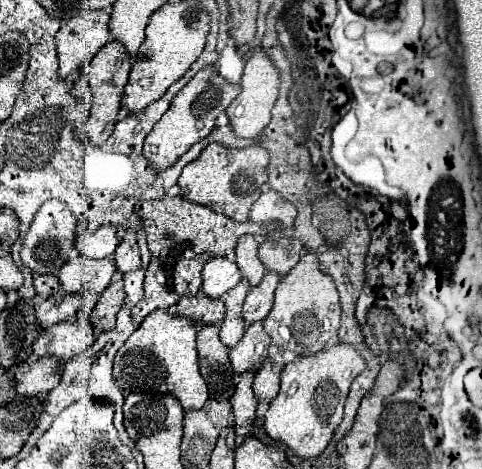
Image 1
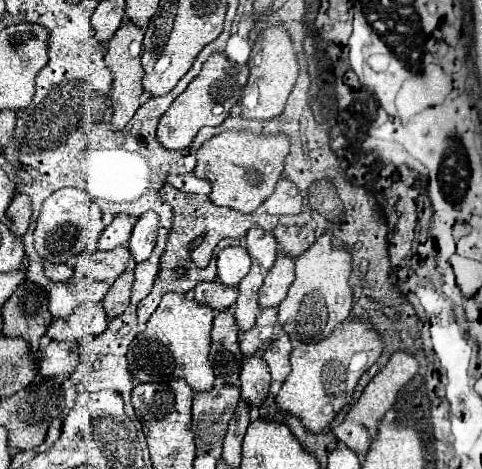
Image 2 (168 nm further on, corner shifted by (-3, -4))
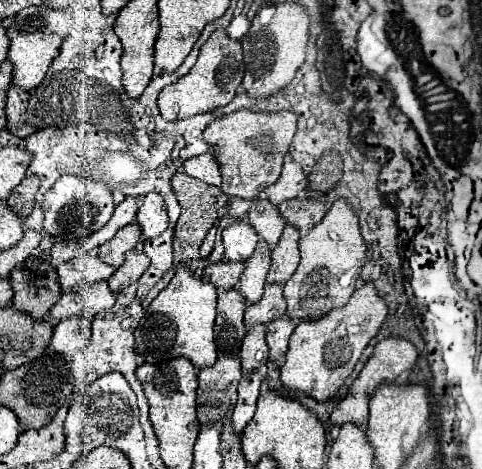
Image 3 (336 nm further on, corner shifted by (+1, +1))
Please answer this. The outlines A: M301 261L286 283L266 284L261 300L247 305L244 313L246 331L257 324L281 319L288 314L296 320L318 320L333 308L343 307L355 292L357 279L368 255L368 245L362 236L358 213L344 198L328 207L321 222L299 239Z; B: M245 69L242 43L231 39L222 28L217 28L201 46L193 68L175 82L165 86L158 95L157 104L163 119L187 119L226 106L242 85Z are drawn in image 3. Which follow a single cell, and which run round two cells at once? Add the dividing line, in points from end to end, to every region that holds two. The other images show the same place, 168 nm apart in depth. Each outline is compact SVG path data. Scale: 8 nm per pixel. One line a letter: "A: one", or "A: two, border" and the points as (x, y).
A: two, border (285, 283), (283, 296), (286, 301), (286, 312)
B: one

